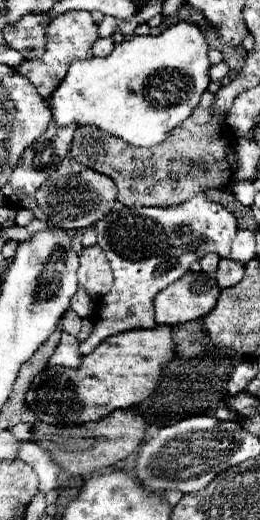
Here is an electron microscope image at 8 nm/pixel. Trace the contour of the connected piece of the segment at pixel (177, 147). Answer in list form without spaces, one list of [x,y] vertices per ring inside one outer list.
[[[205,91],[193,115],[181,127],[177,127],[177,131],[173,131],[165,143],[159,143],[155,147],[133,147],[127,141],[113,137],[93,125],[83,125],[75,131],[71,157],[99,173],[109,175],[119,189],[117,199],[129,207],[179,205],[201,191],[213,187],[221,189],[233,179],[231,165],[227,163],[227,153],[235,141],[235,135],[227,125],[227,117],[213,115],[213,101],[215,95],[211,91]]]

